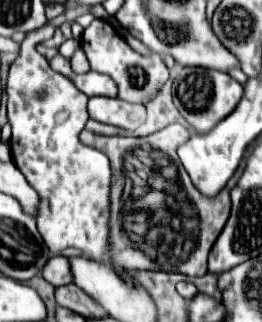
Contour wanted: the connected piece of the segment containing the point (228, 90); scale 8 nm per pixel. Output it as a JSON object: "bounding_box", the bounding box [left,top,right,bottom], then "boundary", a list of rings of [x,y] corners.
{"bounding_box":[172,68,242,134],"boundary":[[[182,68],[174,80],[172,96],[174,96],[174,106],[184,116],[184,120],[198,134],[206,134],[236,108],[236,104],[242,98],[242,86],[226,72],[208,70],[208,68]]]}

